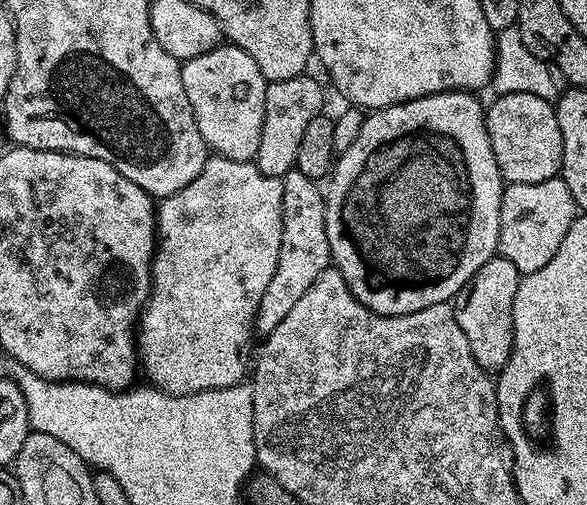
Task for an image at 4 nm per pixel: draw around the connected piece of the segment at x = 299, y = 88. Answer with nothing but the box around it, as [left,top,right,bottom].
[253,75,324,179]

